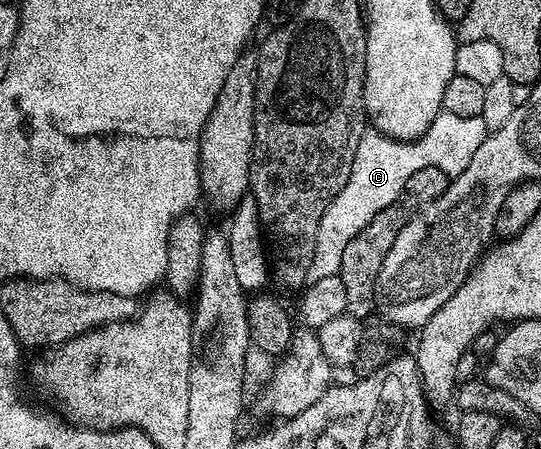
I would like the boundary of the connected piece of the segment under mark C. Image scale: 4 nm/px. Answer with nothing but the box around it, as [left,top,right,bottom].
[307,110,489,285]

